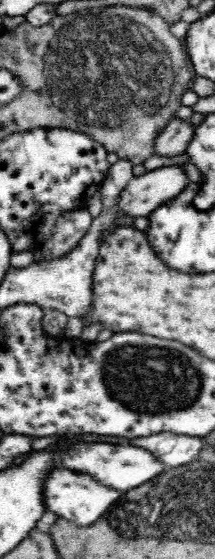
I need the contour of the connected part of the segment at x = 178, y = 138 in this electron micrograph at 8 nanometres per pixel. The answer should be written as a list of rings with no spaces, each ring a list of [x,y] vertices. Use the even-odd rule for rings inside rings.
[[[175,117],[170,120],[163,134],[157,139],[157,155],[162,157],[179,156],[187,153],[194,139],[197,127],[190,119]]]

